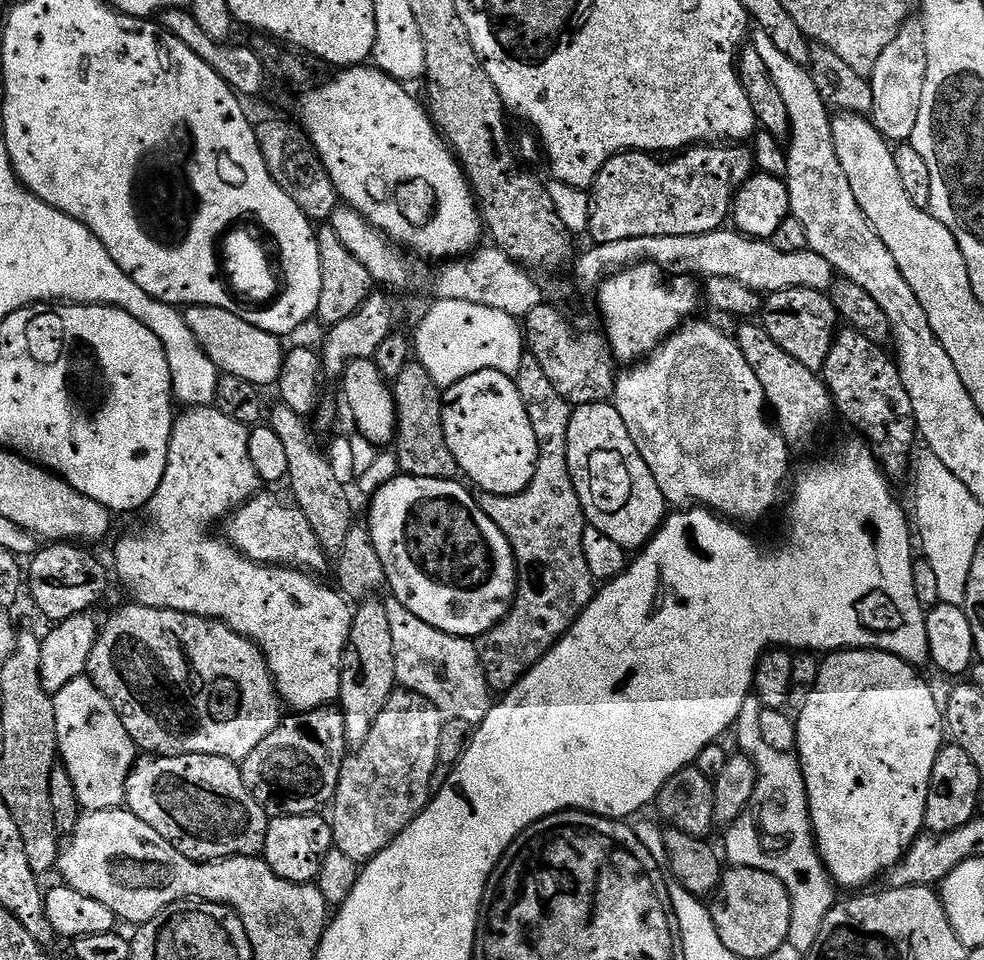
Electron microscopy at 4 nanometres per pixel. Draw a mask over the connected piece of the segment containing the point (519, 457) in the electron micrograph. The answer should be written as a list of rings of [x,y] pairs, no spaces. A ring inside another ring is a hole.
[[[478,370],[478,374],[470,374],[462,382],[443,389],[442,399],[446,442],[461,473],[468,475],[482,492],[513,496],[526,490],[534,478],[538,442],[515,379],[498,370]]]

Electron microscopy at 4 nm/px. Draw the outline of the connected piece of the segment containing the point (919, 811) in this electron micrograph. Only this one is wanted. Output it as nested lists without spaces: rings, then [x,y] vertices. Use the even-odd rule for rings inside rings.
[[[849,648],[825,655],[820,665],[818,682],[815,688],[808,693],[806,702],[799,705],[800,716],[795,717],[796,722],[796,750],[795,755],[800,761],[800,769],[806,782],[808,791],[808,805],[812,815],[812,831],[816,833],[816,846],[820,849],[820,856],[828,867],[828,875],[841,889],[860,890],[863,884],[883,877],[908,852],[910,845],[924,828],[924,815],[926,814],[926,798],[930,790],[930,778],[934,770],[934,762],[938,758],[941,748],[946,743],[946,725],[942,704],[936,701],[932,688],[919,676],[913,665],[906,663],[889,652],[876,652],[873,648]]]

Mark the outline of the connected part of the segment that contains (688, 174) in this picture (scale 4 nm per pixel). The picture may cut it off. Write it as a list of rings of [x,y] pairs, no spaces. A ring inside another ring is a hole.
[[[693,146],[664,159],[647,152],[620,152],[608,159],[592,183],[592,197],[588,200],[588,232],[596,244],[622,242],[626,238],[719,232],[729,219],[738,182],[747,180],[753,172],[751,151],[744,146]]]

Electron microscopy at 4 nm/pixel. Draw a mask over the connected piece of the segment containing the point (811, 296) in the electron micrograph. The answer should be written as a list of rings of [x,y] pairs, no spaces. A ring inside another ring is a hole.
[[[791,288],[781,292],[771,293],[762,304],[762,326],[782,346],[790,358],[798,358],[802,366],[811,372],[819,373],[826,362],[826,354],[830,354],[830,346],[836,340],[838,317],[832,300],[818,290]]]

